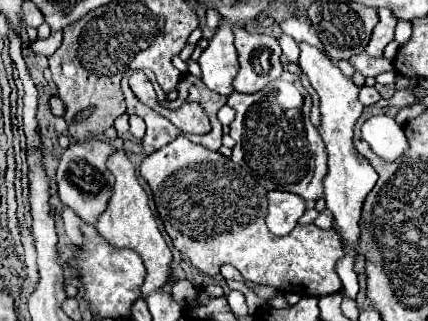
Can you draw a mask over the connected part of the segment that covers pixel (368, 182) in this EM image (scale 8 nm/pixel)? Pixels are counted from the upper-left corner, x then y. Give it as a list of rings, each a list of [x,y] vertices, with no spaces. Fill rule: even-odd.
[[[299,43],[301,57],[299,57],[299,67],[303,73],[309,77],[313,89],[317,91],[321,99],[321,137],[327,145],[327,155],[329,155],[329,173],[323,181],[325,185],[325,201],[327,209],[333,213],[339,233],[345,239],[345,257],[337,263],[337,273],[343,281],[343,295],[349,299],[355,299],[359,293],[359,283],[357,283],[357,273],[353,271],[355,255],[357,255],[357,241],[359,241],[359,219],[361,219],[361,207],[365,201],[365,195],[373,189],[377,183],[377,171],[369,165],[369,161],[357,153],[353,145],[353,125],[359,119],[363,105],[359,101],[359,87],[345,77],[339,67],[333,65],[333,61],[317,47],[309,43]]]

